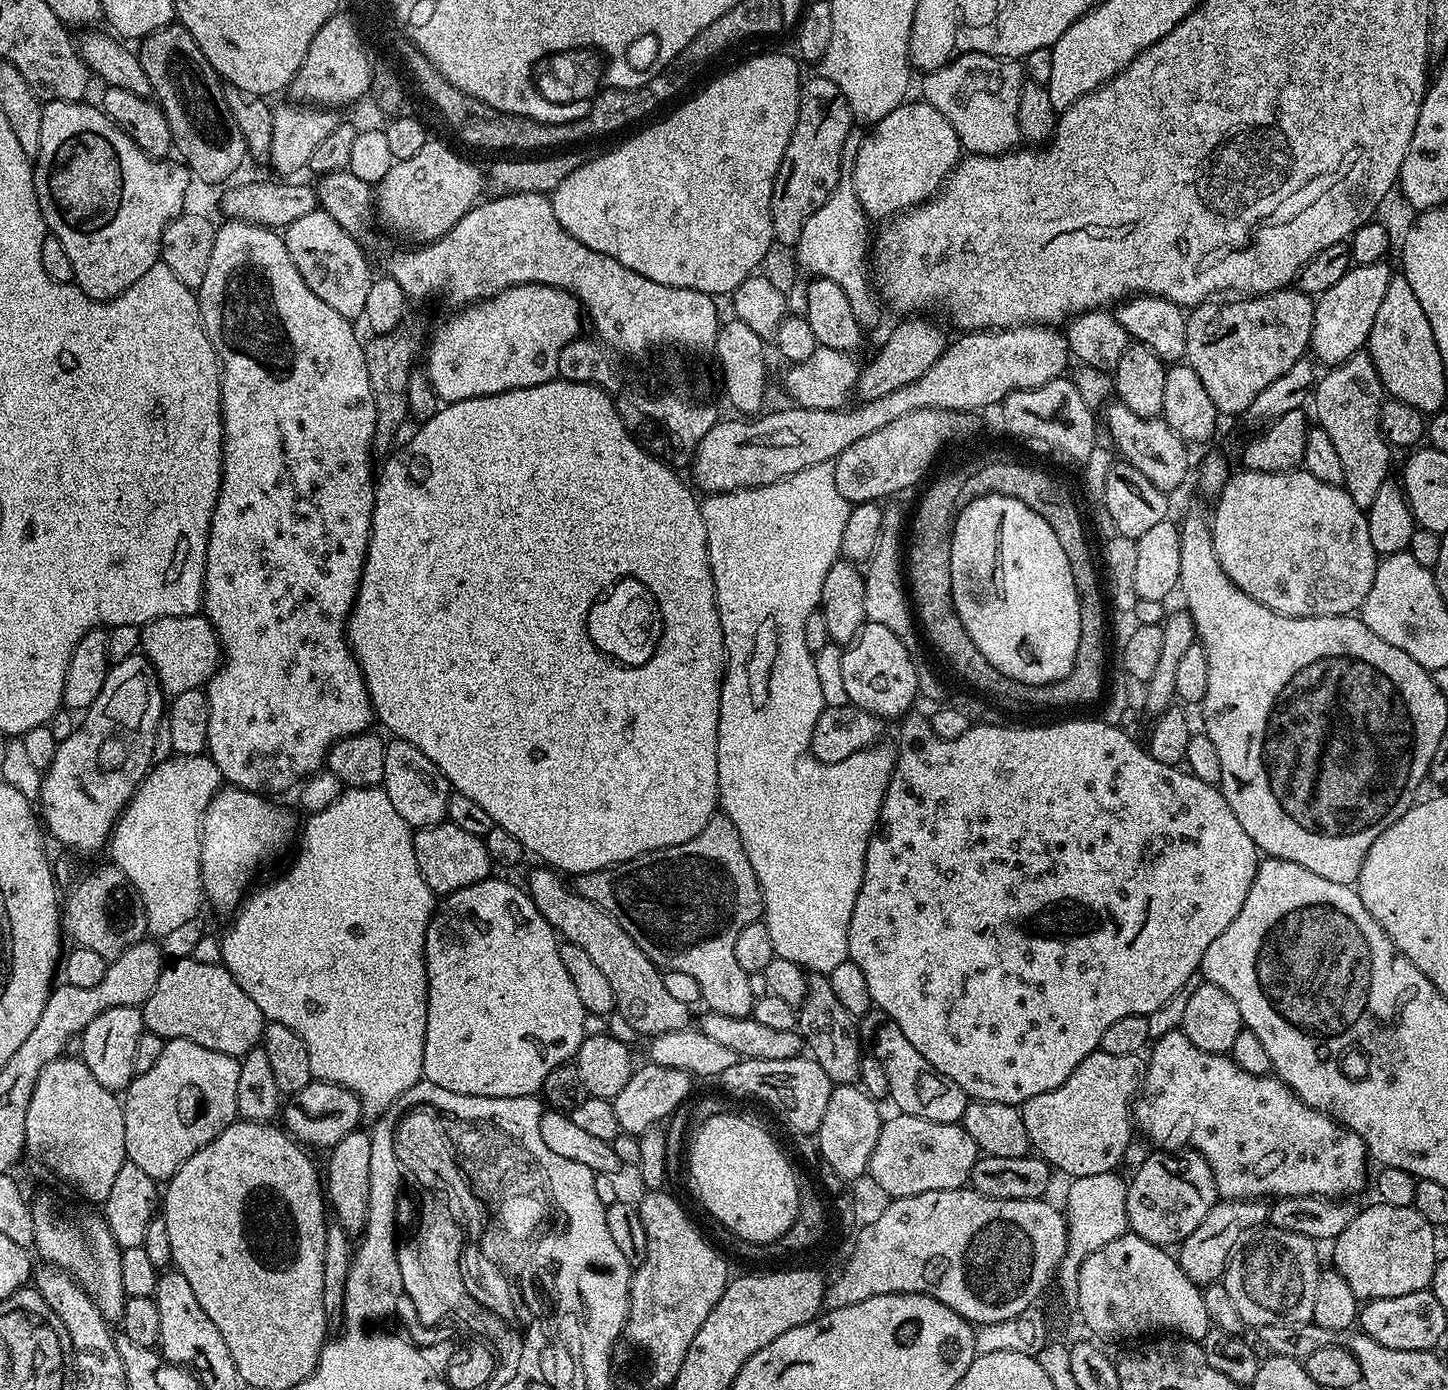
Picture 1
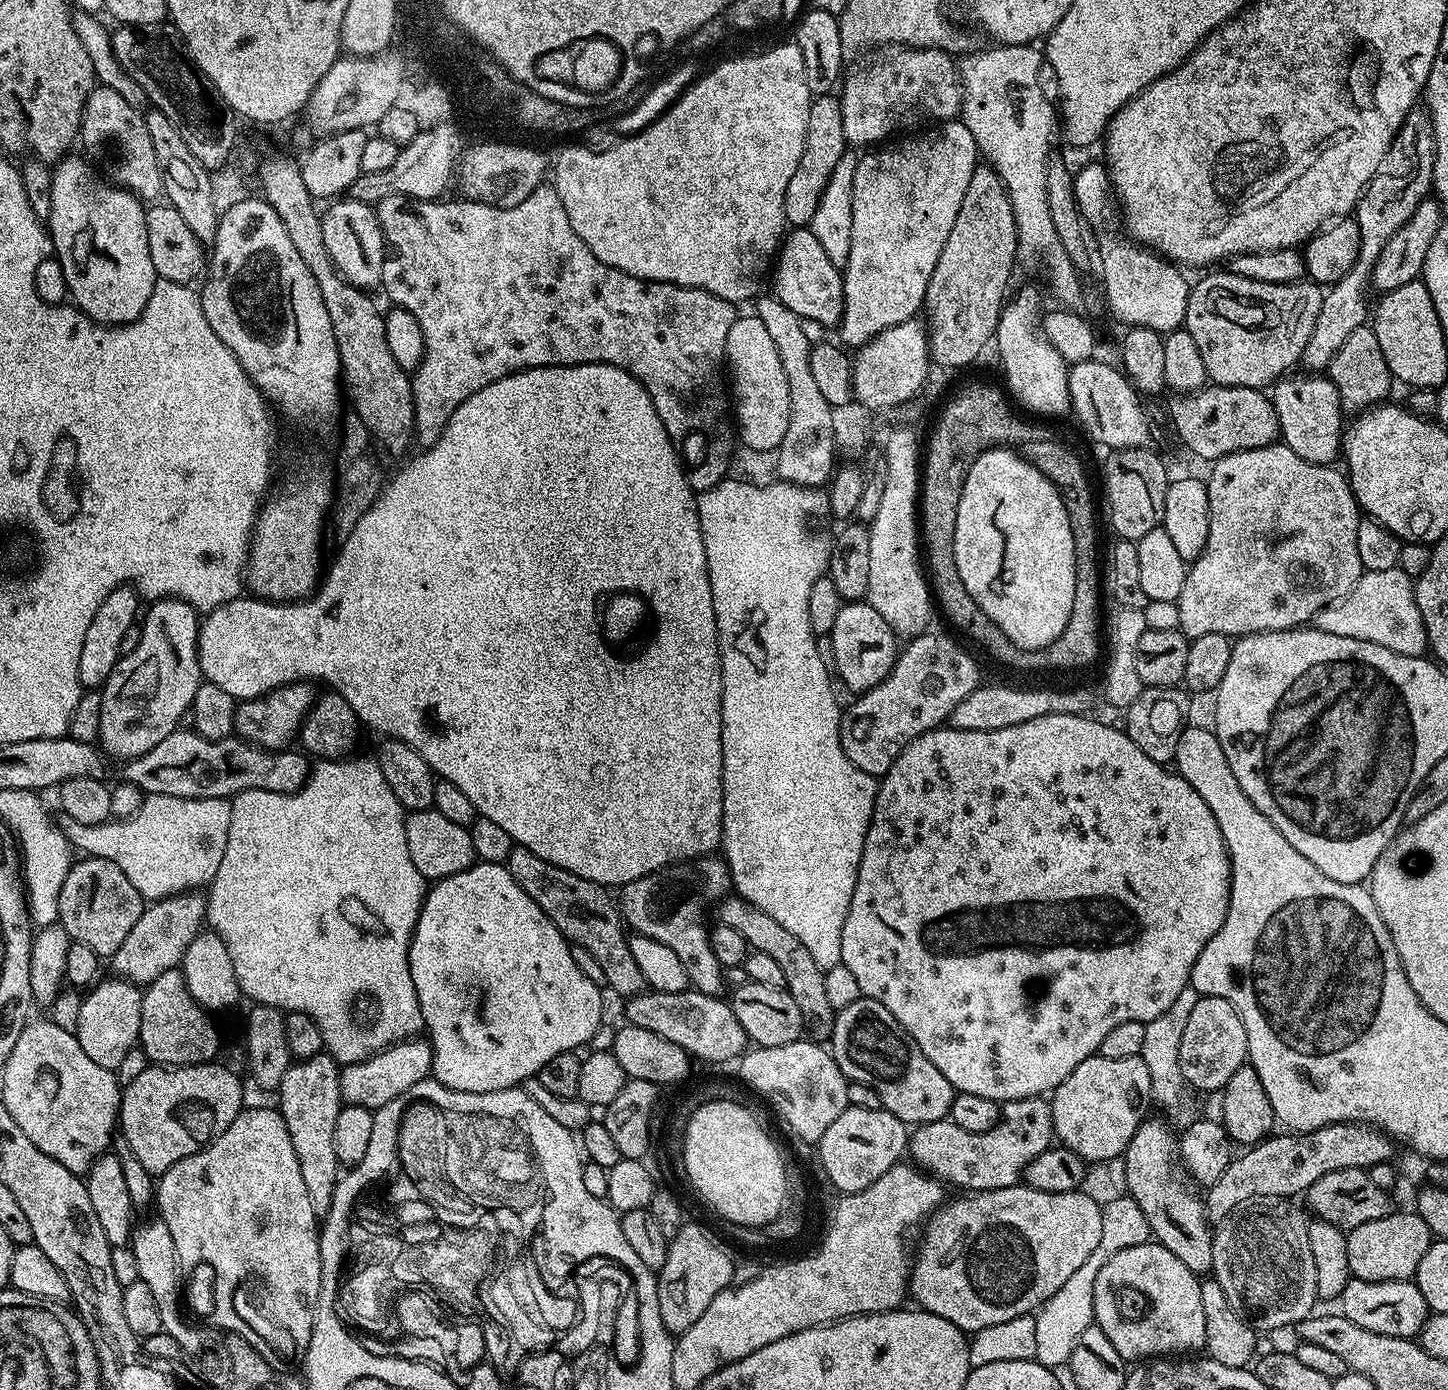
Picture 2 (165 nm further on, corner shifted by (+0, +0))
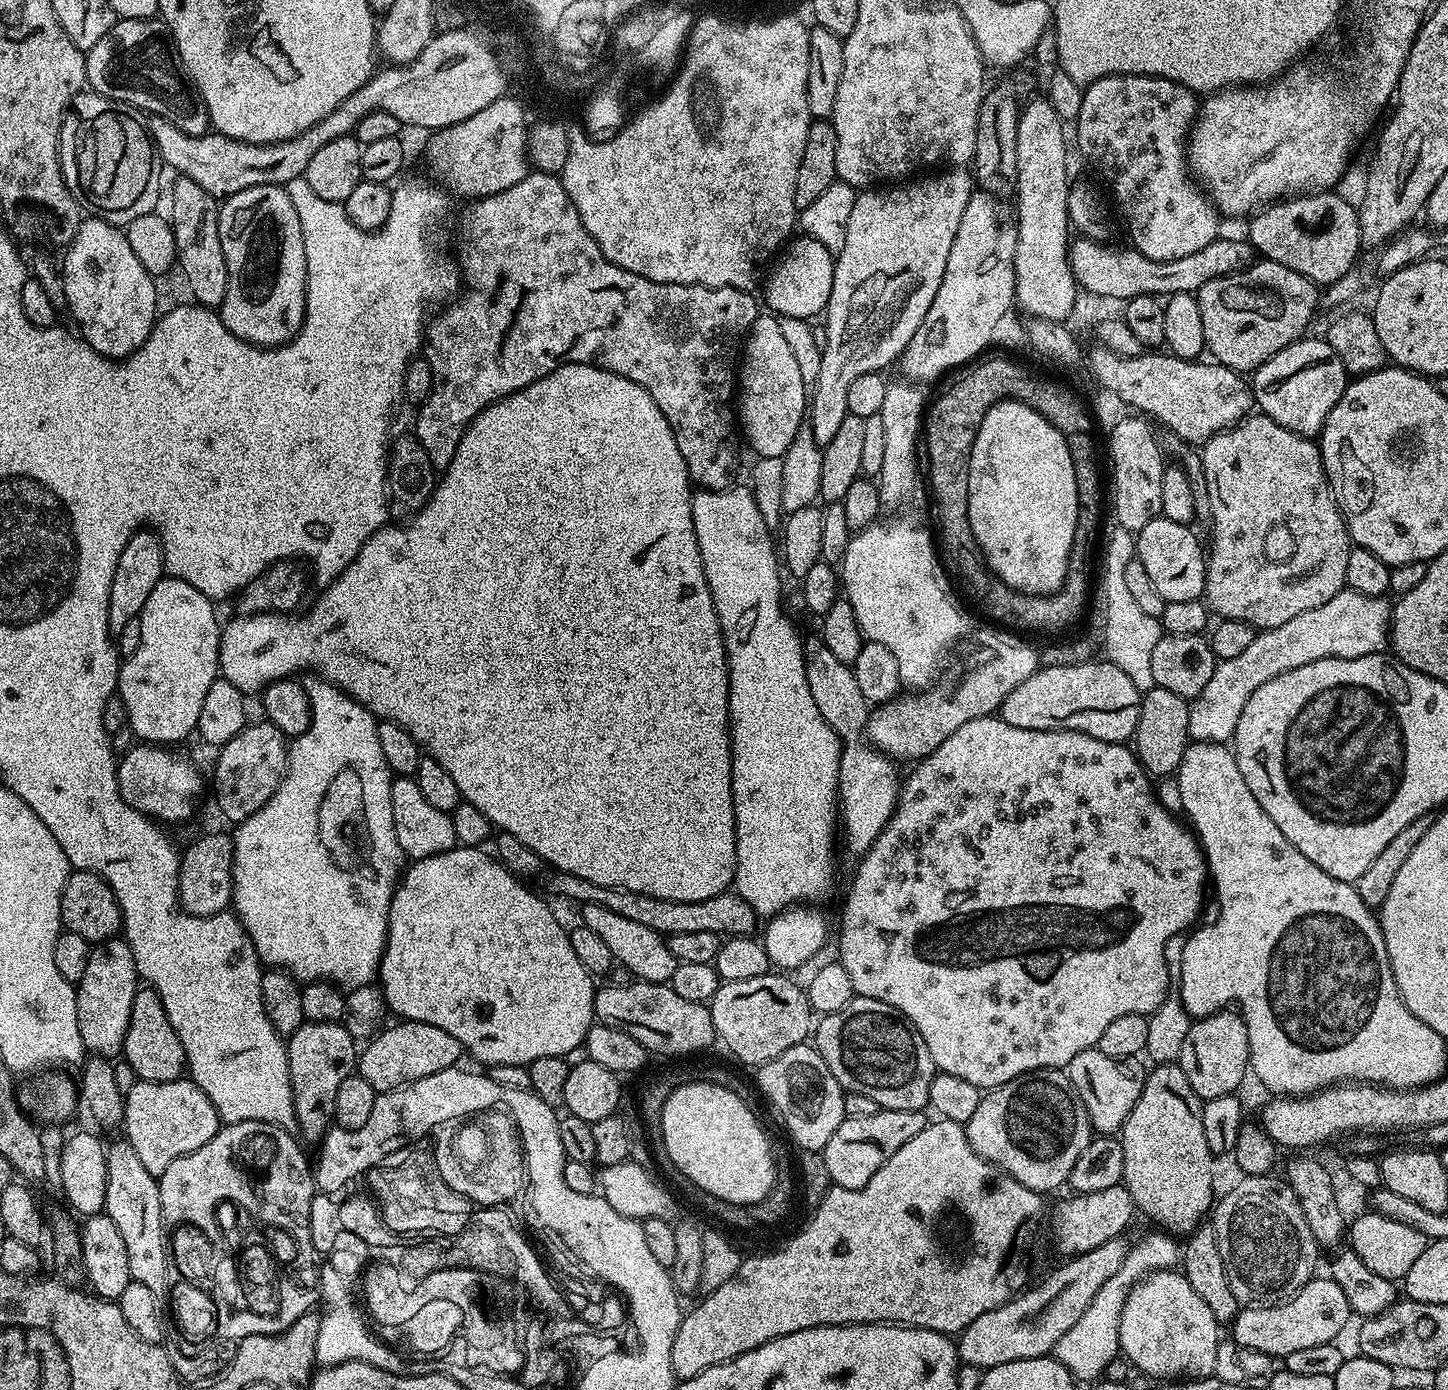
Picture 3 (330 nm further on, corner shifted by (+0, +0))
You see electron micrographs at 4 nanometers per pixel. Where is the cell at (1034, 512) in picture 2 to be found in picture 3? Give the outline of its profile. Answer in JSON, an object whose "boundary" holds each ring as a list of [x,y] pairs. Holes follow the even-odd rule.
{"boundary":[[[1000,400],[980,423],[970,454],[968,475],[968,517],[970,530],[984,563],[1006,586],[1025,594],[1051,594],[1064,584],[1068,573],[1068,559],[1072,557],[1072,543],[1080,513],[1078,482],[1074,462],[1068,449],[1069,437],[1059,432],[1022,401]]]}

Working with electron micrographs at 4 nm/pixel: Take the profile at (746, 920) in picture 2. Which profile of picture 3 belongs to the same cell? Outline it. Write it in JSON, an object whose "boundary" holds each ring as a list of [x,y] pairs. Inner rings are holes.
{"boundary":[[[553,871],[551,875],[552,881],[549,882],[548,888],[554,895],[577,900],[577,905],[580,906],[597,904],[606,910],[614,910],[614,914],[622,914],[622,918],[631,918],[641,926],[650,926],[650,930],[659,932],[665,938],[701,930],[714,932],[721,938],[751,936],[757,931],[756,911],[732,890],[718,894],[714,898],[706,898],[706,902],[678,902],[666,898],[650,898],[650,894],[638,894],[634,890],[622,890],[618,886],[594,886],[594,882],[586,882],[586,878],[578,878],[565,872]]]}

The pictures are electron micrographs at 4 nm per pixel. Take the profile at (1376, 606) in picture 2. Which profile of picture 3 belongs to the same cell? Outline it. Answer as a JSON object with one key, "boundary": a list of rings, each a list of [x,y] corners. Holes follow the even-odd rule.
{"boundary":[[[1345,590],[1334,594],[1330,602],[1322,602],[1322,606],[1314,606],[1314,610],[1306,610],[1290,618],[1290,622],[1282,622],[1282,626],[1274,626],[1257,631],[1254,642],[1238,658],[1226,658],[1217,663],[1214,674],[1210,674],[1210,682],[1188,706],[1188,734],[1193,741],[1224,744],[1231,741],[1236,732],[1238,718],[1242,718],[1242,709],[1250,702],[1250,694],[1258,690],[1270,678],[1278,678],[1278,674],[1286,674],[1298,666],[1306,666],[1310,662],[1318,662],[1322,658],[1362,658],[1375,652],[1383,653],[1390,644],[1392,626],[1392,609],[1384,596],[1367,596],[1361,592]]]}

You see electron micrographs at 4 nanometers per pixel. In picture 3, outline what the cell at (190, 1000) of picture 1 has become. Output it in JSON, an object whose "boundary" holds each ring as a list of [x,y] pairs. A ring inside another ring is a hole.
{"boundary":[[[140,986],[136,989],[134,1006],[130,1010],[130,1026],[126,1030],[122,1049],[122,1060],[123,1063],[134,1066],[137,1080],[170,1082],[185,1075],[186,1061],[182,1042],[178,1042],[178,1034],[174,1034],[174,1026],[170,1026],[170,1018],[166,1018],[166,1010],[153,988]]]}

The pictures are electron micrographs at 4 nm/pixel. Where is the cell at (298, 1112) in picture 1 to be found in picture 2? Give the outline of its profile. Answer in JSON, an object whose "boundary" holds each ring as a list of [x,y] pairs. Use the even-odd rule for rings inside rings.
{"boundary":[[[413,1038],[392,1044],[356,1064],[340,1069],[340,1098],[344,1104],[360,1104],[364,1108],[384,1110],[404,1096],[415,1084],[432,1076],[432,1046],[424,1038]]]}

